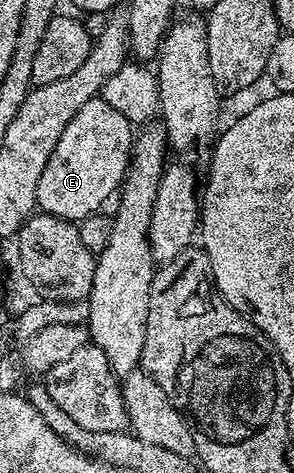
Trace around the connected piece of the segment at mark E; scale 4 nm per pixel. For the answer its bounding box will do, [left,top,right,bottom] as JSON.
[38,98,134,222]

